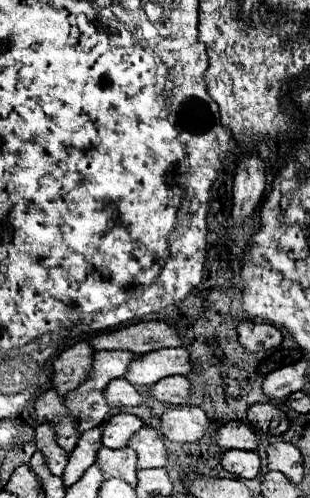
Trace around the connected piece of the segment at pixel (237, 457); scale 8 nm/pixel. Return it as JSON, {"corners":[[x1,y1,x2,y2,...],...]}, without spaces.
{"corners":[[225,451,221,463,229,473,241,479,255,479,261,471,261,457,257,451]]}

